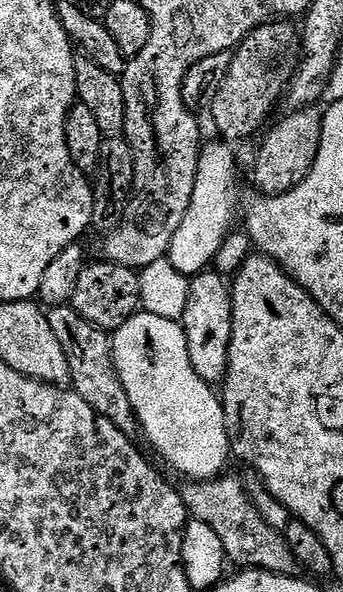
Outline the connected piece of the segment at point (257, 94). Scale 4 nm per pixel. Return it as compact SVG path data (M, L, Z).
M273 21L255 27L247 37L231 52L228 66L215 88L212 99L212 123L220 130L219 138L224 141L232 139L248 139L268 119L268 114L276 107L276 102L281 102L282 92L286 87L286 74L284 66L292 59L292 50L298 47L298 31L291 27L288 21Z

